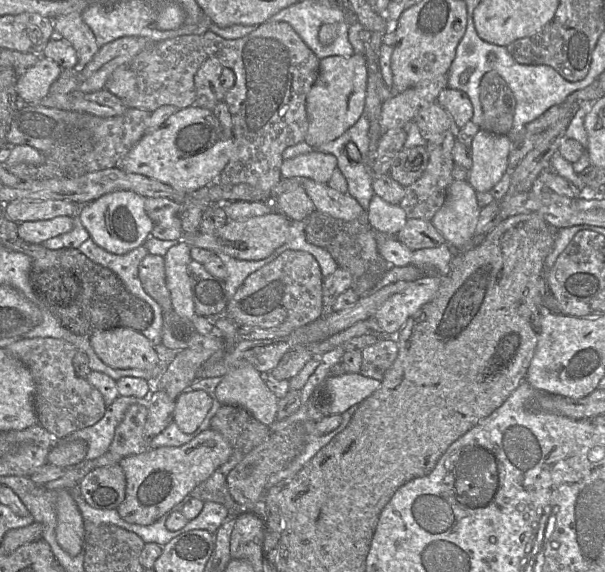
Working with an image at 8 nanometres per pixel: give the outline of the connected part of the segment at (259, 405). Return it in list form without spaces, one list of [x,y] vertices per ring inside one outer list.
[[[241,365],[228,371],[215,393],[222,405],[242,407],[267,426],[277,420],[279,399],[268,389],[265,376],[252,365]]]

